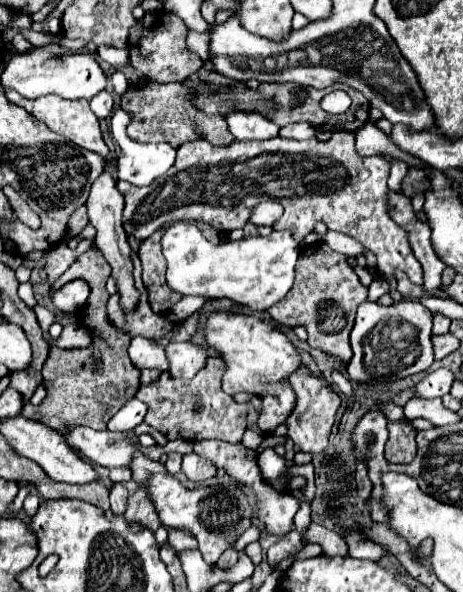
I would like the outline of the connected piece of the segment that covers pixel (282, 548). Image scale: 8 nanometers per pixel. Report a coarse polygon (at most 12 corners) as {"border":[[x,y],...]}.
{"border":[[293,528],[267,550],[269,564],[281,562],[301,544]]}

